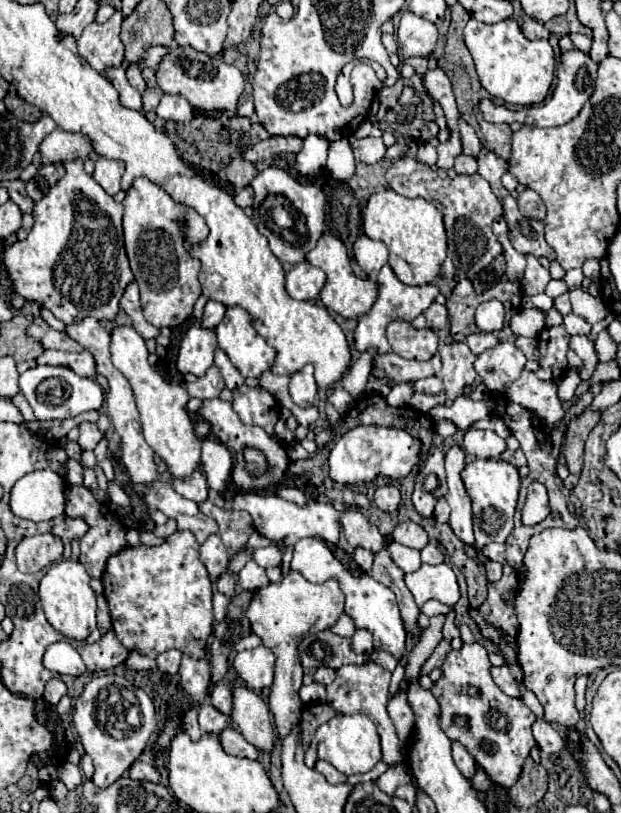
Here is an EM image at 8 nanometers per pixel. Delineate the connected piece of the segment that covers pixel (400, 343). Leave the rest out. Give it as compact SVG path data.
M400 320L390 322L388 342L394 354L402 358L414 358L420 362L430 360L438 348L438 336L430 328L416 330L410 326L410 322L400 322Z

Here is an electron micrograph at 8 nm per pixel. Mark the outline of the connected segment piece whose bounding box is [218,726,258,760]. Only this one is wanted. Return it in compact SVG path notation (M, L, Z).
M224 728L220 734L220 744L224 748L224 752L232 754L232 756L242 756L242 758L250 758L250 760L256 760L258 758L258 750L246 742L246 738L234 730L234 728Z

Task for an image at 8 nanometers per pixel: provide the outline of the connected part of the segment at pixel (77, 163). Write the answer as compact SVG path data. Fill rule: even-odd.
M68 160L66 174L58 180L50 192L36 202L34 228L26 240L18 240L4 250L4 264L20 296L32 302L40 302L52 310L56 318L70 324L76 316L94 316L96 320L114 320L118 314L118 302L124 288L134 280L122 236L122 204L108 196L92 176L84 172L82 160Z

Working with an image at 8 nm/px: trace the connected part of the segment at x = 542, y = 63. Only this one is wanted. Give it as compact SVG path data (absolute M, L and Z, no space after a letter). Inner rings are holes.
M470 18L464 28L464 40L474 58L480 84L490 96L516 106L540 104L548 96L554 78L554 52L548 40L528 40L514 18L496 24L484 24Z

